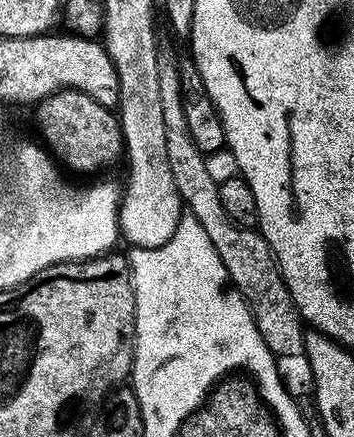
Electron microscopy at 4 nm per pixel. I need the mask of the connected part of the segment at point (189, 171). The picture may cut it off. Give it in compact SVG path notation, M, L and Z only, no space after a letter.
M158 62L158 88L162 88L162 120L166 120L166 160L174 176L174 188L178 188L180 193L180 201L187 213L193 214L198 224L202 224L206 236L210 236L210 244L214 244L222 264L226 264L228 281L235 286L250 308L254 324L258 332L262 332L262 340L266 340L266 348L270 348L276 358L286 392L290 392L292 399L301 408L311 407L316 393L314 372L310 372L310 360L306 356L304 343L306 326L292 303L274 252L270 244L266 244L259 229L239 226L230 220L230 216L226 216L226 208L222 208L222 200L218 196L220 183L209 175L206 155L197 148L186 124L180 74L172 74L172 66L168 66L168 62Z

